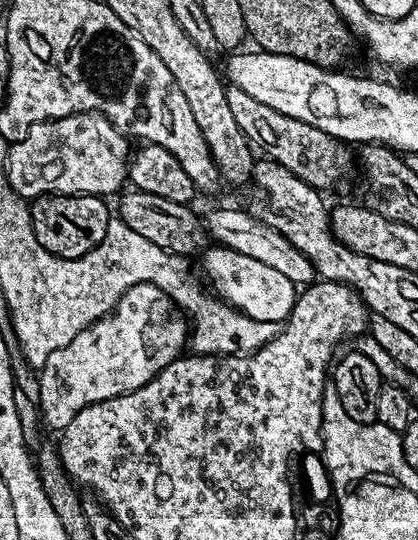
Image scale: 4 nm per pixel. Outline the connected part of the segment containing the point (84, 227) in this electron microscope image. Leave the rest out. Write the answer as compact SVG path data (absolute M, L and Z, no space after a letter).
M48 193L34 198L31 206L31 226L33 235L37 235L37 243L45 247L55 257L77 259L89 251L93 251L105 239L105 231L109 231L109 223L113 213L107 210L102 196L93 193Z

